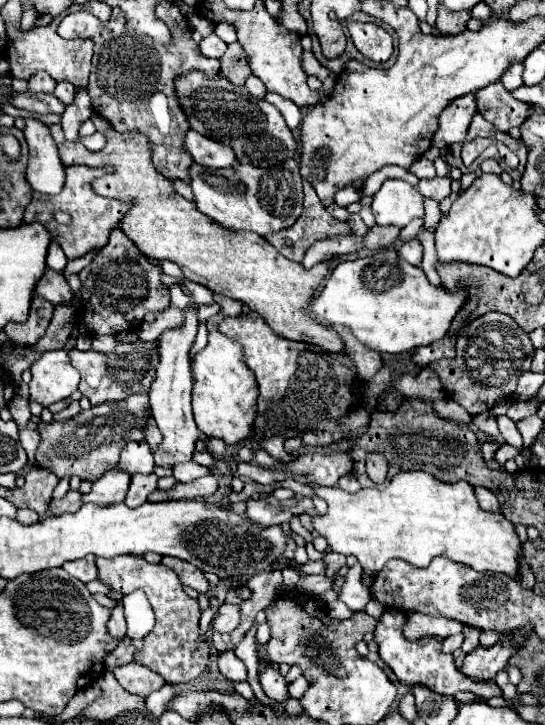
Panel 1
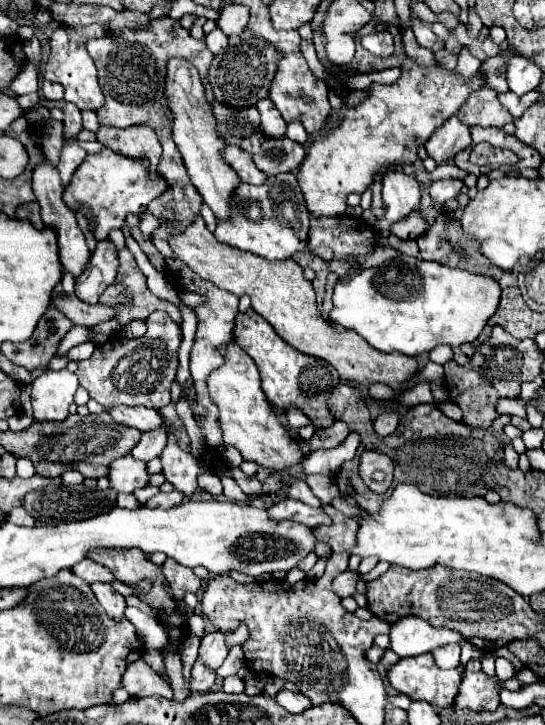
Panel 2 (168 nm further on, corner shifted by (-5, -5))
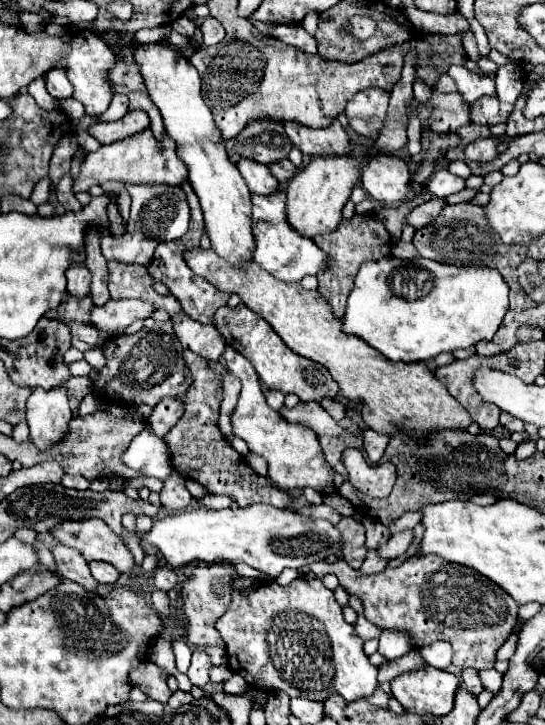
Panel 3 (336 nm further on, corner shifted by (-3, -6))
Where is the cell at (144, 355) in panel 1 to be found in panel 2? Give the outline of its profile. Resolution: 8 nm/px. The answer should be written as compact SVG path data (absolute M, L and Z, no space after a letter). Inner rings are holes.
M153 312L145 322L147 332L141 338L127 340L123 336L111 336L105 344L95 348L91 358L79 362L79 384L103 408L127 404L159 410L171 402L171 384L177 372L181 328L165 312Z

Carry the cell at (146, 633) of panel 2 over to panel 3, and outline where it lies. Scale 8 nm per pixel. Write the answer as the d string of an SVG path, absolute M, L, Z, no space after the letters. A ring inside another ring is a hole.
M171 641L173 645L173 653L175 653L175 659L177 659L177 669L181 673L185 673L189 669L189 661L191 661L191 649L187 643L183 641Z

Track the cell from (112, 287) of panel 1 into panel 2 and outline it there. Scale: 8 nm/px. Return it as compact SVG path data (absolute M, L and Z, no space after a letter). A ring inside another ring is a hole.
M127 248L119 250L119 272L117 272L117 284L115 288L119 290L123 302L115 302L117 308L117 320L119 324L129 324L131 320L145 320L153 310L165 310L177 324L181 324L181 312L175 304L161 300L157 296L153 296L147 288L147 280L145 274L137 268L135 258L131 256L131 252Z

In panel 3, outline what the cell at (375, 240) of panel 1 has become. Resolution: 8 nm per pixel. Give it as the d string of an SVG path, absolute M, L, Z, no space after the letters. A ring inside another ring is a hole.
M433 197L431 201L427 201L427 203L415 207L415 209L407 215L405 223L411 225L415 231L419 231L419 229L423 229L427 223L431 223L431 221L441 213L443 207L445 207L445 201Z

